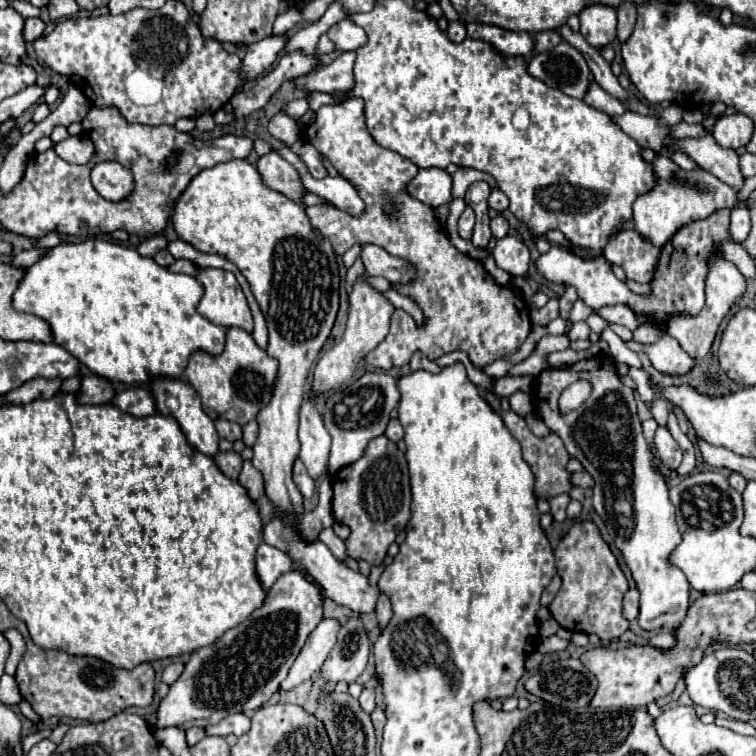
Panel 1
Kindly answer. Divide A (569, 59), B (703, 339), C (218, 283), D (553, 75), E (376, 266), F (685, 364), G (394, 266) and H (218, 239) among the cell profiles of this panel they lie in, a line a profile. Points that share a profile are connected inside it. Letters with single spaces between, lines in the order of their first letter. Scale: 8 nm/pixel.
A D
B
C
E G
F
H

